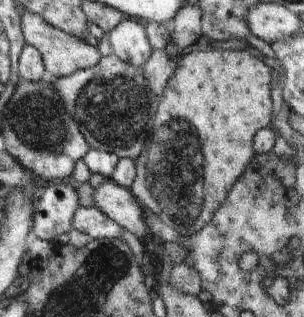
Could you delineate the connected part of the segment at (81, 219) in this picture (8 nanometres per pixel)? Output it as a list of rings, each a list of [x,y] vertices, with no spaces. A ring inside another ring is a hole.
[[[77,207],[71,220],[72,229],[87,234],[91,240],[105,238],[121,238],[121,229],[96,207]]]

